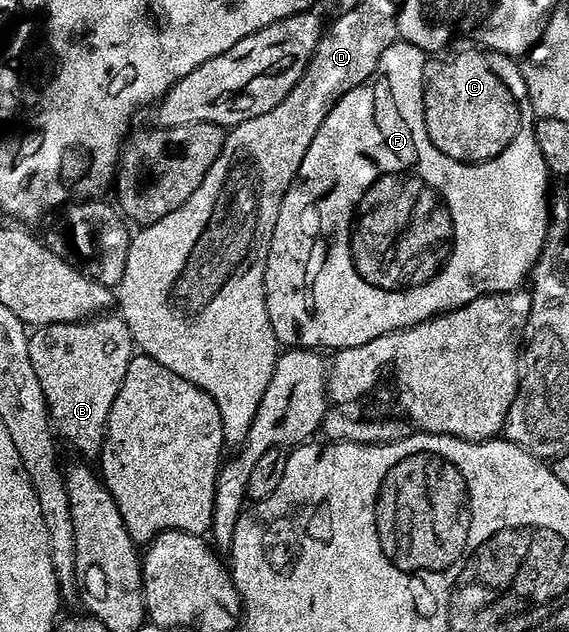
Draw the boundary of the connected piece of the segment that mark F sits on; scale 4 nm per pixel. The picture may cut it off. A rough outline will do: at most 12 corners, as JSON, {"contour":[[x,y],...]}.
{"contour":[[398,39],[278,207],[281,346],[358,347],[529,280],[550,174],[520,126],[430,141]]}

